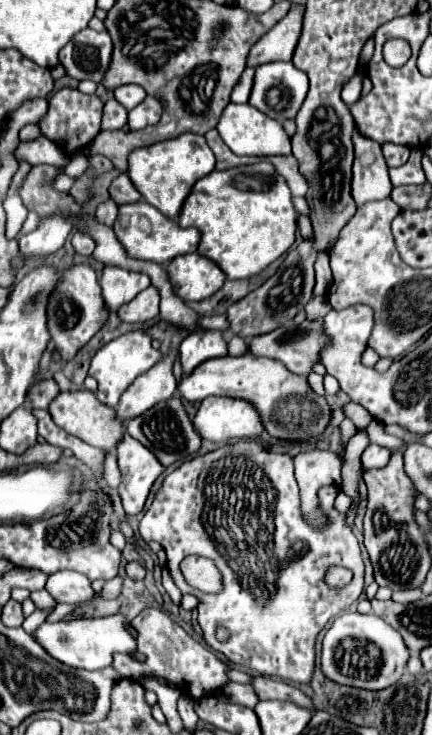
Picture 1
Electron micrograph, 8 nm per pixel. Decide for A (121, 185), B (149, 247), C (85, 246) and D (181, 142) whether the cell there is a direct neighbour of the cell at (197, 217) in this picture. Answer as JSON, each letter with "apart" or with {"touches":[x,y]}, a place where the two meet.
{"A":"apart","B":{"touches":[192,227]},"C":"apart","D":{"touches":[191,190]}}

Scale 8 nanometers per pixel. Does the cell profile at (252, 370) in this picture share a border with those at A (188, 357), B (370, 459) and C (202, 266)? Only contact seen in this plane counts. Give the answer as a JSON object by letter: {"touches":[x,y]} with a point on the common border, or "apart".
{"A":{"touches":[204,361]},"B":"apart","C":"apart"}

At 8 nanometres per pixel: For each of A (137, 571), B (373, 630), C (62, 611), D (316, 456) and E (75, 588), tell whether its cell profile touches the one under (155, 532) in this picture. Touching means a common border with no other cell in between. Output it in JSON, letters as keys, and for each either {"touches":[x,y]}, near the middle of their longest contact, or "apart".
{"A":"apart","B":{"touches":[340,613]},"C":"apart","D":{"touches":[300,500]},"E":"apart"}

